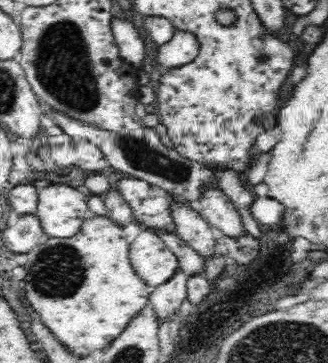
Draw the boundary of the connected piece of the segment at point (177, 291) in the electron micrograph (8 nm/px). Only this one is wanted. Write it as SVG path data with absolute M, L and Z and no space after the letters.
M181 268L175 270L174 276L167 282L157 285L149 295L149 300L159 315L159 324L162 319L179 307L181 301L187 296L188 275Z

